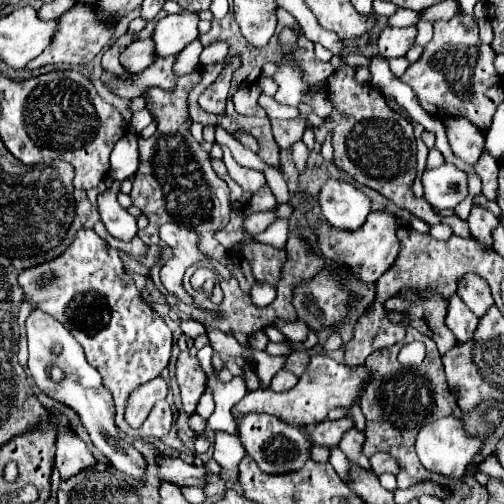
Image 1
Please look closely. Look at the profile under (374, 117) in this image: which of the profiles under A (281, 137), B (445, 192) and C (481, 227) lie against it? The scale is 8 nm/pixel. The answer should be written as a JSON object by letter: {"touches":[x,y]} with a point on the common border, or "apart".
{"A":"apart","B":{"touches":[427,202]},"C":{"touches":[469,230]}}

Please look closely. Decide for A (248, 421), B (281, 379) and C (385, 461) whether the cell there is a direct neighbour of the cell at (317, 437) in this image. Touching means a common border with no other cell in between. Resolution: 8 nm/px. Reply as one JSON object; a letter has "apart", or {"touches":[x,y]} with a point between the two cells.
{"A":{"touches":[308,439]},"B":"apart","C":"apart"}

